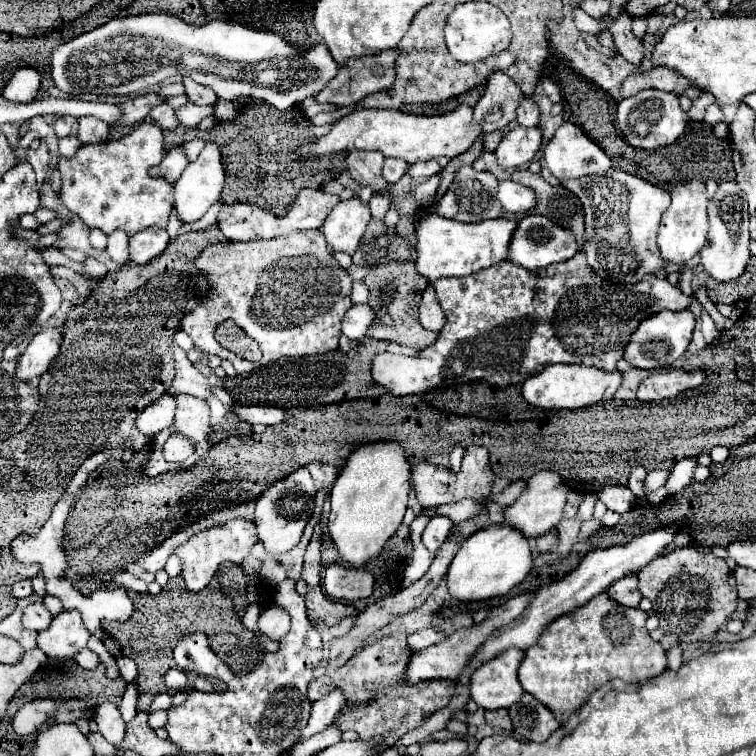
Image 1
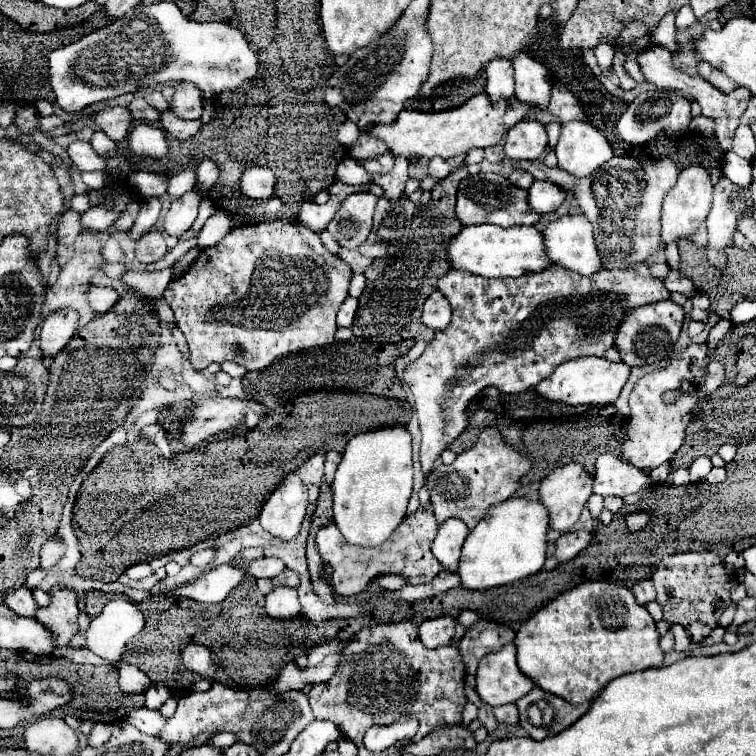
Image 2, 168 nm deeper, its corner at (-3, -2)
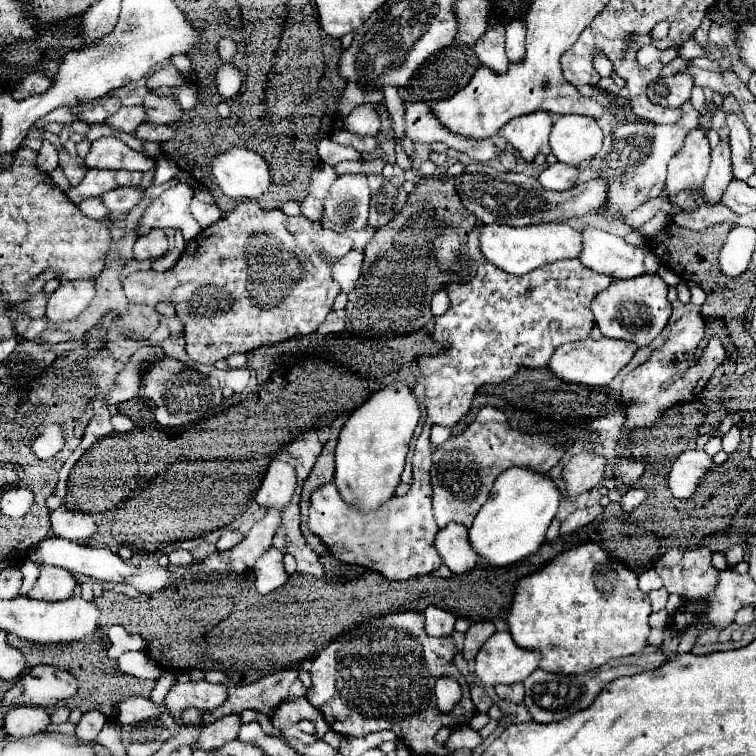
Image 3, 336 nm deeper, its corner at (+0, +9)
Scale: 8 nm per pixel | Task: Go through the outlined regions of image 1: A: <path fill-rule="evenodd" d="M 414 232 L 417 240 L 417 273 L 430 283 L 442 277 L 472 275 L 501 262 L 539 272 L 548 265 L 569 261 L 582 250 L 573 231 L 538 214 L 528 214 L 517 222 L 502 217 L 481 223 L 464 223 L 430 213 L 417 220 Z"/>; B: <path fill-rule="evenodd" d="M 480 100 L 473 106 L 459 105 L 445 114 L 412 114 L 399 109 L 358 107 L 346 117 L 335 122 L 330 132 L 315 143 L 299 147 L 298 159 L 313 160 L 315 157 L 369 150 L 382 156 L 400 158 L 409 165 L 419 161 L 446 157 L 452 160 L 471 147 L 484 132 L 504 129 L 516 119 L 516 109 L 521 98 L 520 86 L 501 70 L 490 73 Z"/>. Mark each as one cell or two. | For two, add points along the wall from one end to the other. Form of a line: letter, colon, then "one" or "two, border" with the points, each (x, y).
A: two, border (517, 222), (508, 246), (509, 261)
B: two, border (473, 106), (472, 117), (483, 132)

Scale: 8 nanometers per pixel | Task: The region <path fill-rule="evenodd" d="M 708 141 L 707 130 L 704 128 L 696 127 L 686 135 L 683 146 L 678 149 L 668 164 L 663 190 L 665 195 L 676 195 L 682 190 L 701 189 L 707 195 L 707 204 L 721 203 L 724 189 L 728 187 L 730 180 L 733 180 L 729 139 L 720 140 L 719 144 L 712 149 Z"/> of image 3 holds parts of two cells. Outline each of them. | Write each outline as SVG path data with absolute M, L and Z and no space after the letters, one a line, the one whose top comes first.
M696 127L686 135L681 149L670 159L663 193L676 195L682 190L703 189L711 161L707 130Z
M724 139L711 149L711 161L702 189L707 195L707 204L721 203L722 194L730 180L733 180L731 149L729 139Z

